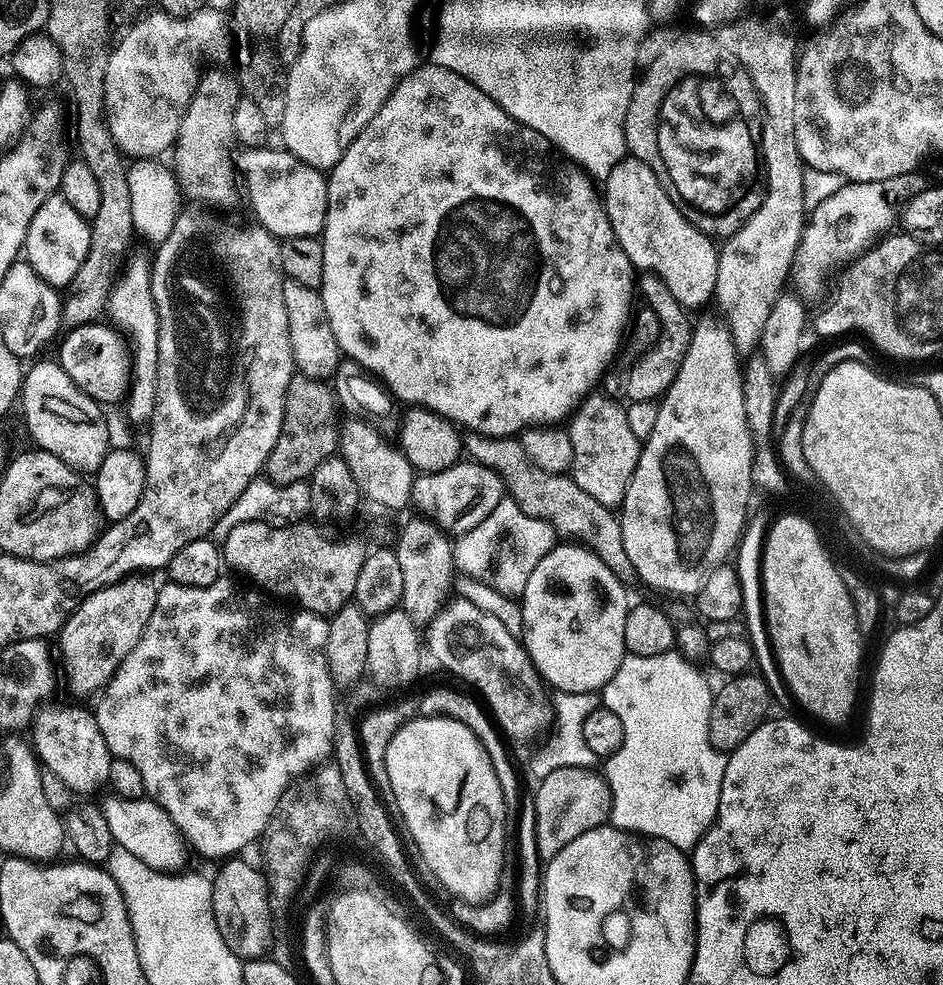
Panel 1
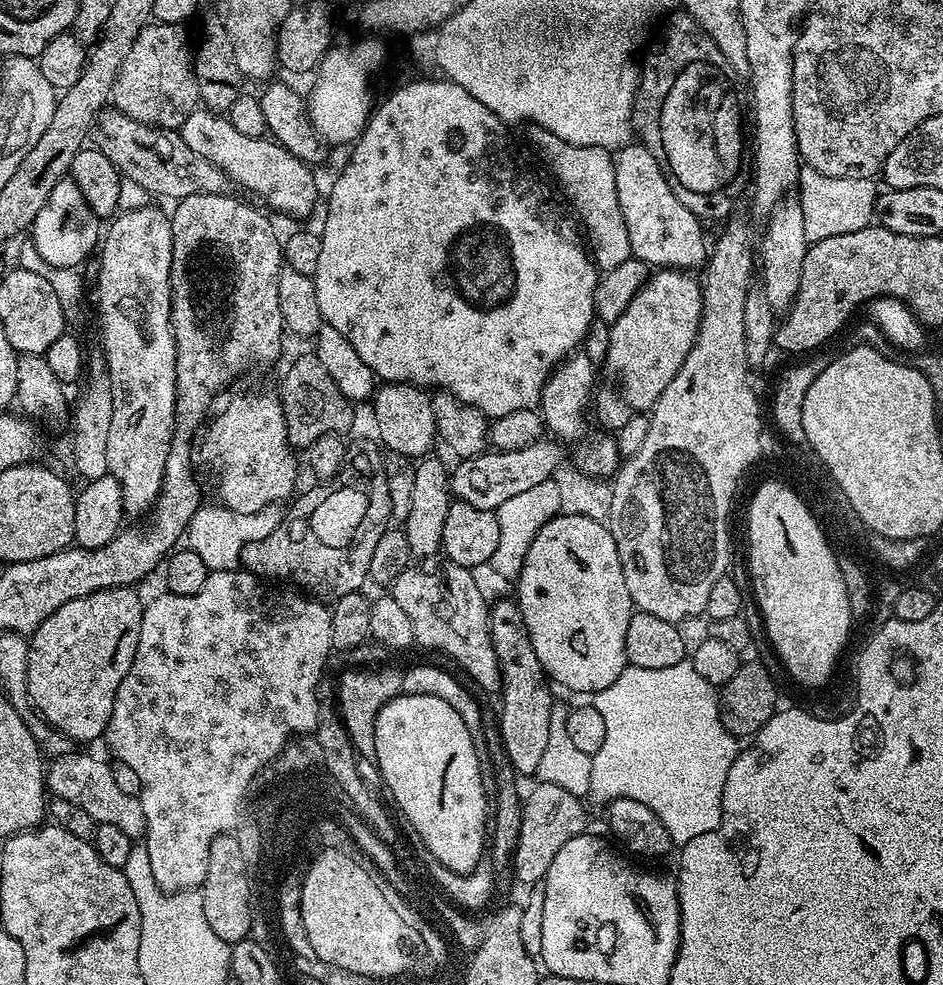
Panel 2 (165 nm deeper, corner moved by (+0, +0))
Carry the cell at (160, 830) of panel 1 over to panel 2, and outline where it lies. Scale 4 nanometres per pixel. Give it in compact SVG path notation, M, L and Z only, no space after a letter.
M61 755L47 765L47 791L53 797L61 796L66 798L66 802L74 802L74 806L82 806L82 810L86 810L86 814L90 814L90 818L94 818L97 824L118 826L122 834L133 838L143 837L146 814L142 814L139 796L122 794L122 789L114 782L112 766L107 759L95 760L92 756L74 755Z

